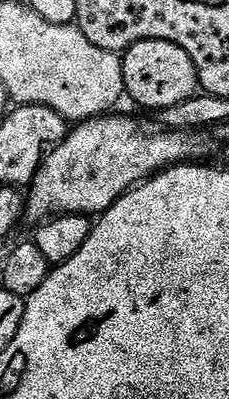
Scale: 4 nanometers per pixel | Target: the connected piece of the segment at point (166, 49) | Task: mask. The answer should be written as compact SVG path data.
M145 40L133 44L122 55L126 97L139 106L158 112L195 97L200 89L199 74L185 48L165 40Z

